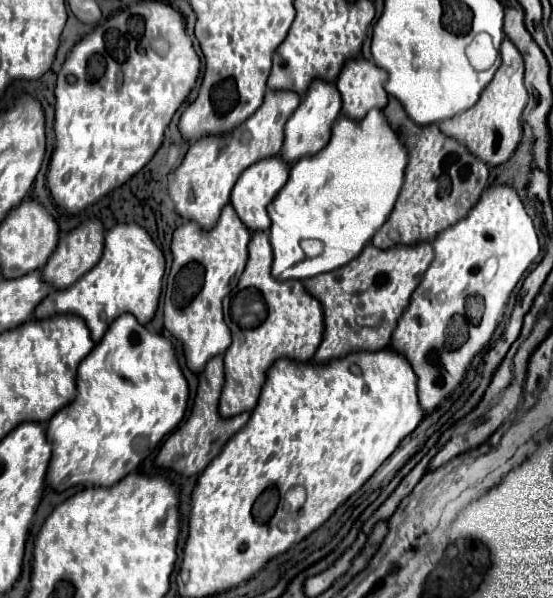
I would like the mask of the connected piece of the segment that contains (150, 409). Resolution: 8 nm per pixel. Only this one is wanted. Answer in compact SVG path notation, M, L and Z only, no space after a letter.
M124 313L124 315L116 317L116 319L110 323L110 327L108 327L108 331L104 333L104 337L96 343L96 347L94 347L94 349L82 359L82 363L78 365L76 397L74 397L74 401L70 401L64 409L56 411L54 417L48 421L46 431L48 431L48 439L52 441L52 461L50 461L48 477L46 477L48 485L50 485L52 489L56 489L56 491L64 491L64 489L68 489L68 487L72 487L72 485L80 485L80 483L84 483L84 485L94 485L94 487L110 487L110 485L118 483L118 481L124 479L128 473L132 473L132 471L158 447L158 443L160 443L170 431L174 431L174 429L178 427L178 423L182 421L182 417L184 417L184 413L186 413L186 405L188 405L188 383L186 383L186 377L184 377L184 373L182 373L182 369L180 369L180 365L178 365L176 349L174 349L172 341L166 339L164 335L156 333L156 331L148 331L148 329L146 329L144 325L140 325L140 323L136 321L136 317L130 315L130 313Z

